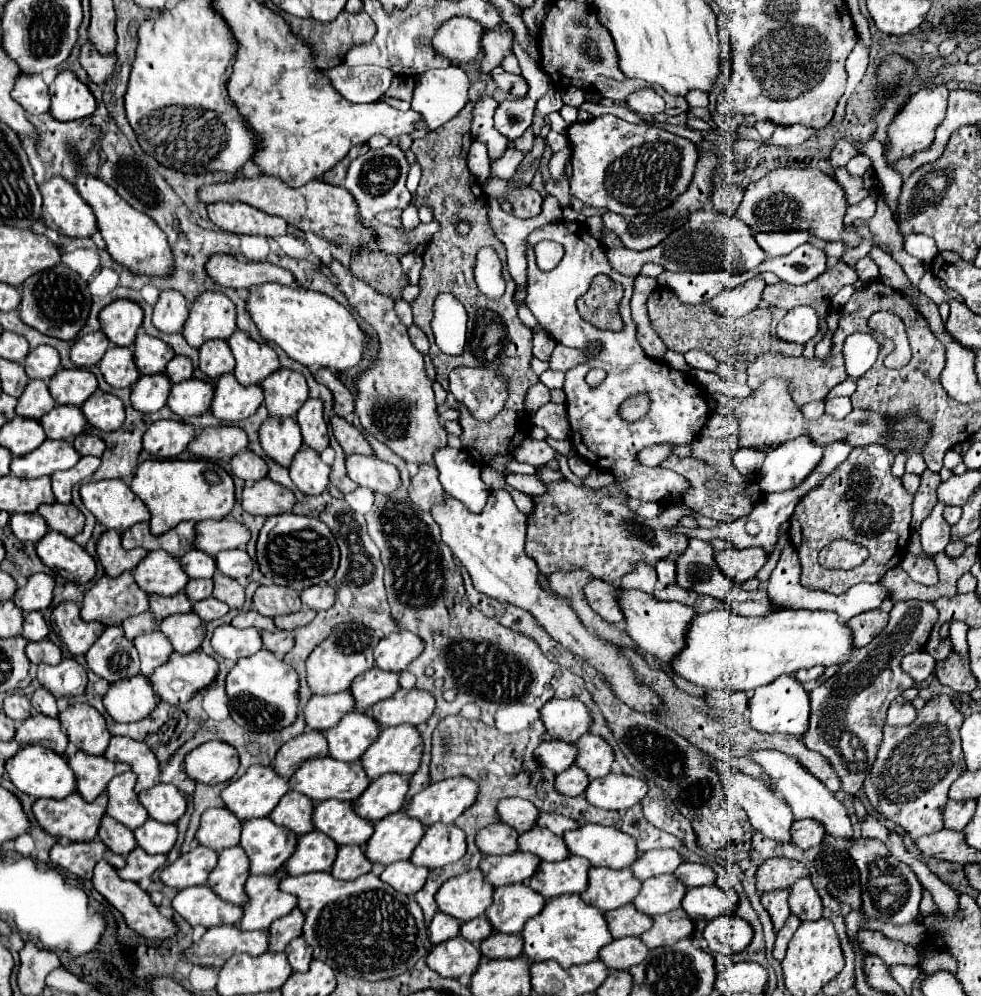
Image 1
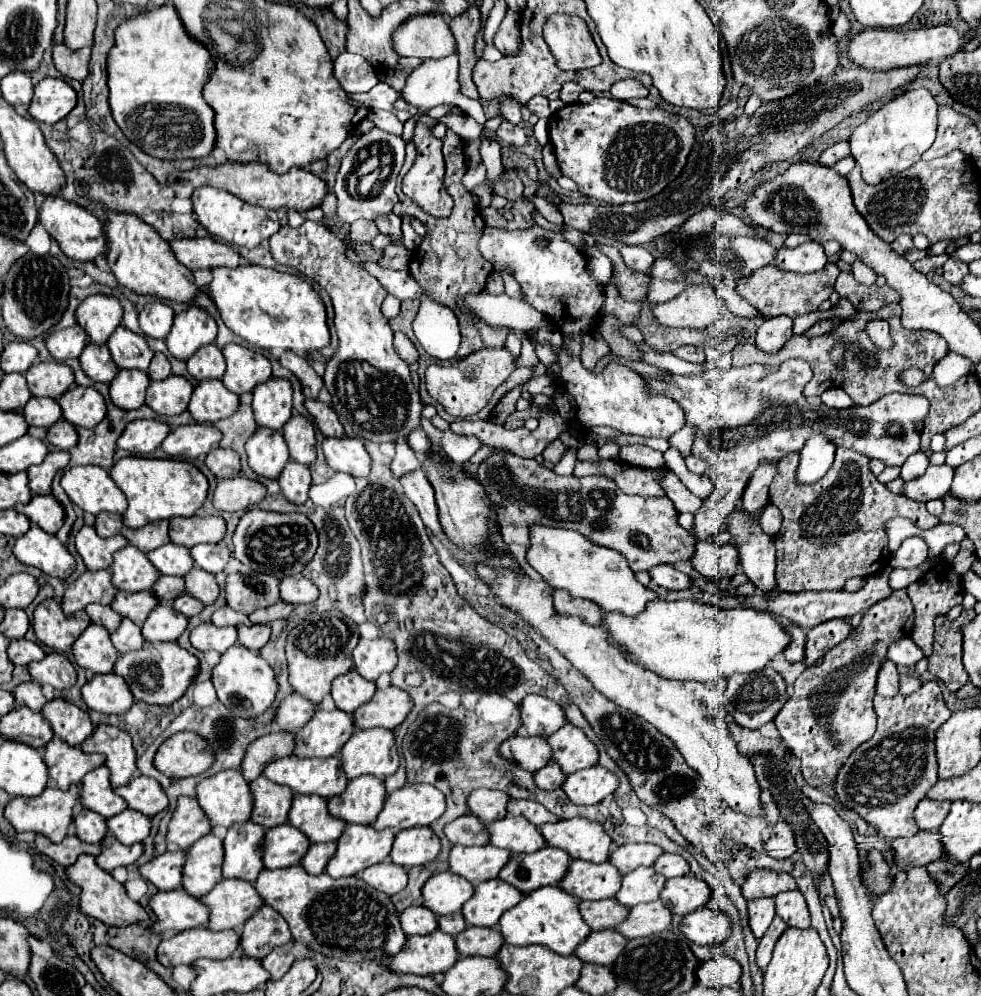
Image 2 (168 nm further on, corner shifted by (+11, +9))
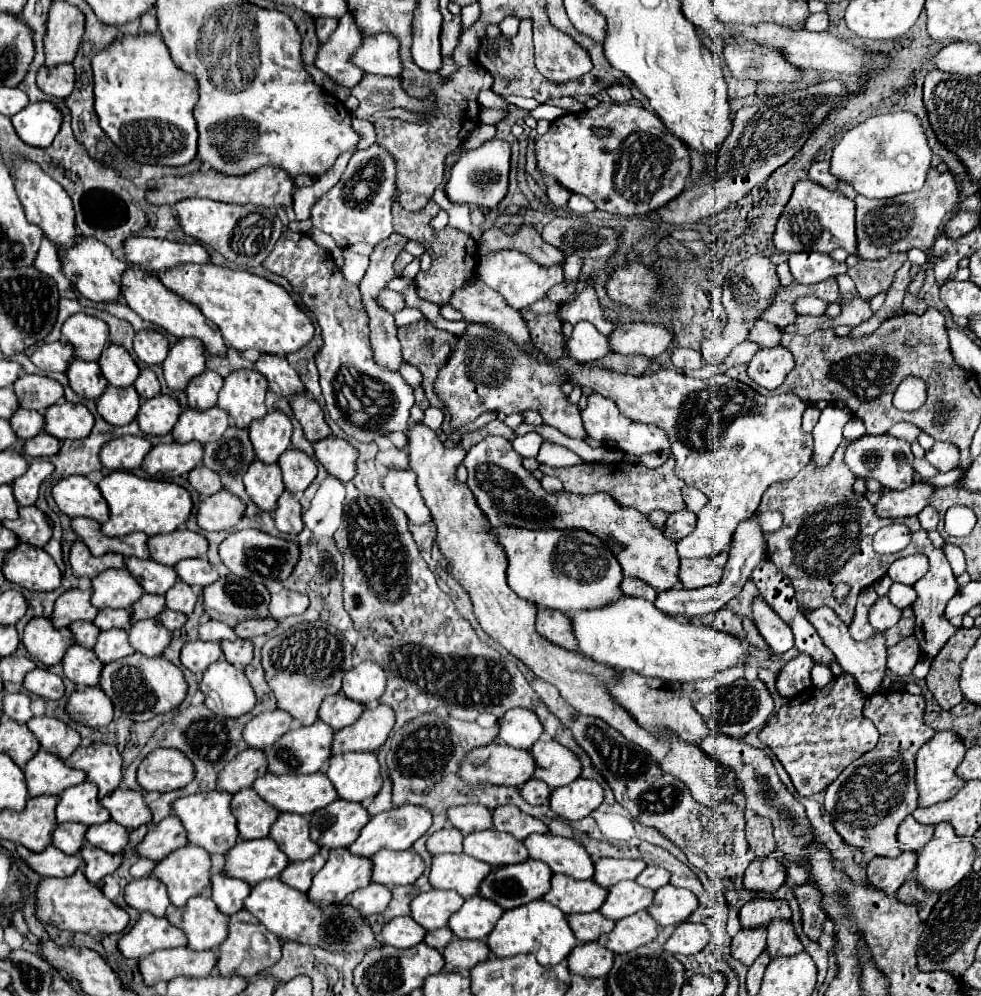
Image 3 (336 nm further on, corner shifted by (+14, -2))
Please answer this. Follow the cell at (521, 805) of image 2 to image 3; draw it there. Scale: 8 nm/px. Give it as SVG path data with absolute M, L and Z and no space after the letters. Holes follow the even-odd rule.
M512 805L496 807L492 811L492 817L494 817L496 831L508 831L516 839L526 839L532 833L548 833L548 827L540 819L536 819L532 815L524 815L524 811L516 809Z

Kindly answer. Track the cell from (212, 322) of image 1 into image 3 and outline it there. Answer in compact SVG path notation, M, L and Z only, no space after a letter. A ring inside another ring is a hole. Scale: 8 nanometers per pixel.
M176 339L162 367L170 389L186 389L188 381L206 369L204 347L196 339Z

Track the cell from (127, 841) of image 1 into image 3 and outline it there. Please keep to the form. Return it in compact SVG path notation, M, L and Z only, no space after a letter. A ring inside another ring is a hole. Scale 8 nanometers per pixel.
M60 823L52 833L52 845L68 855L80 853L80 847L84 845L84 831L88 827L80 823Z

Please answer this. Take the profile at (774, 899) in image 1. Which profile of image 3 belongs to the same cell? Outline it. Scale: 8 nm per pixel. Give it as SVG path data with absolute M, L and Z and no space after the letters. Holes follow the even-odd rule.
M756 927L756 931L740 929L732 939L732 955L744 965L752 965L754 959L766 949L764 931L766 927Z

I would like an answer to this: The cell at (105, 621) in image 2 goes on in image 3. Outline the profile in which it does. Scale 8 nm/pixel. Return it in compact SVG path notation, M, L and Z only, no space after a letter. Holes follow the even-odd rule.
M76 621L70 625L70 629L76 637L76 643L90 649L96 645L96 639L100 635L100 627L96 627L92 621Z

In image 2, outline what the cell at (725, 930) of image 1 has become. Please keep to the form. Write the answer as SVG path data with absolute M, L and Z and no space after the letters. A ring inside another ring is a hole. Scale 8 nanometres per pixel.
M701 908L683 916L679 924L679 932L695 944L715 946L715 944L721 944L729 936L731 920L721 910Z

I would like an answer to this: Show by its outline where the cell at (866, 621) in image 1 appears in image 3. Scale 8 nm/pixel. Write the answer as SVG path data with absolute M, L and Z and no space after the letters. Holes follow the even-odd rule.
M800 653L798 657L790 659L778 675L778 681L776 681L778 693L782 697L794 697L800 691L808 689L812 685L812 679L810 679L812 667L814 667L814 659L808 653Z

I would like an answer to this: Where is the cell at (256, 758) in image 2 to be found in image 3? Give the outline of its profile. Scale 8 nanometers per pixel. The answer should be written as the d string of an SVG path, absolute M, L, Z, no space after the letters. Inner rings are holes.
M246 749L240 755L236 755L234 761L230 761L224 771L220 771L218 787L222 787L228 793L236 793L244 787L252 787L254 779L268 773L268 761L264 751Z

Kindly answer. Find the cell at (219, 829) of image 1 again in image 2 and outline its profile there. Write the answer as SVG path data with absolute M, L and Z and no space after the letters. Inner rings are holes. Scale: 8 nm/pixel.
M181 796L177 800L177 808L167 826L165 840L169 844L175 844L187 850L191 842L199 840L209 830L211 830L211 824L207 824L207 816L203 816L203 810L199 808L199 804L195 804L195 798Z

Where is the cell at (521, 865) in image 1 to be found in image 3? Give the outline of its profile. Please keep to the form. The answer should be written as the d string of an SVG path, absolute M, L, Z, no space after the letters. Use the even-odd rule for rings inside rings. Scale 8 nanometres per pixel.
M444 853L432 859L430 883L434 889L454 889L462 897L472 897L488 871L492 871L492 865L472 859L470 855Z

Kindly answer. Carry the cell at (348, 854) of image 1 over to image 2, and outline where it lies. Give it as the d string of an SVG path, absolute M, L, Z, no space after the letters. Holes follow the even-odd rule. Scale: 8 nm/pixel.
M321 842L321 844L311 844L307 854L301 858L301 866L309 874L321 874L327 866L327 860L335 854L335 842Z

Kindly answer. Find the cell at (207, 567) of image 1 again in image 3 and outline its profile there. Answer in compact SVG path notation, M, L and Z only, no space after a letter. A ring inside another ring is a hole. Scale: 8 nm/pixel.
M128 557L126 567L140 581L140 585L144 587L146 593L164 595L178 581L174 567L156 563L154 559L142 561L142 559L136 559L136 557Z

